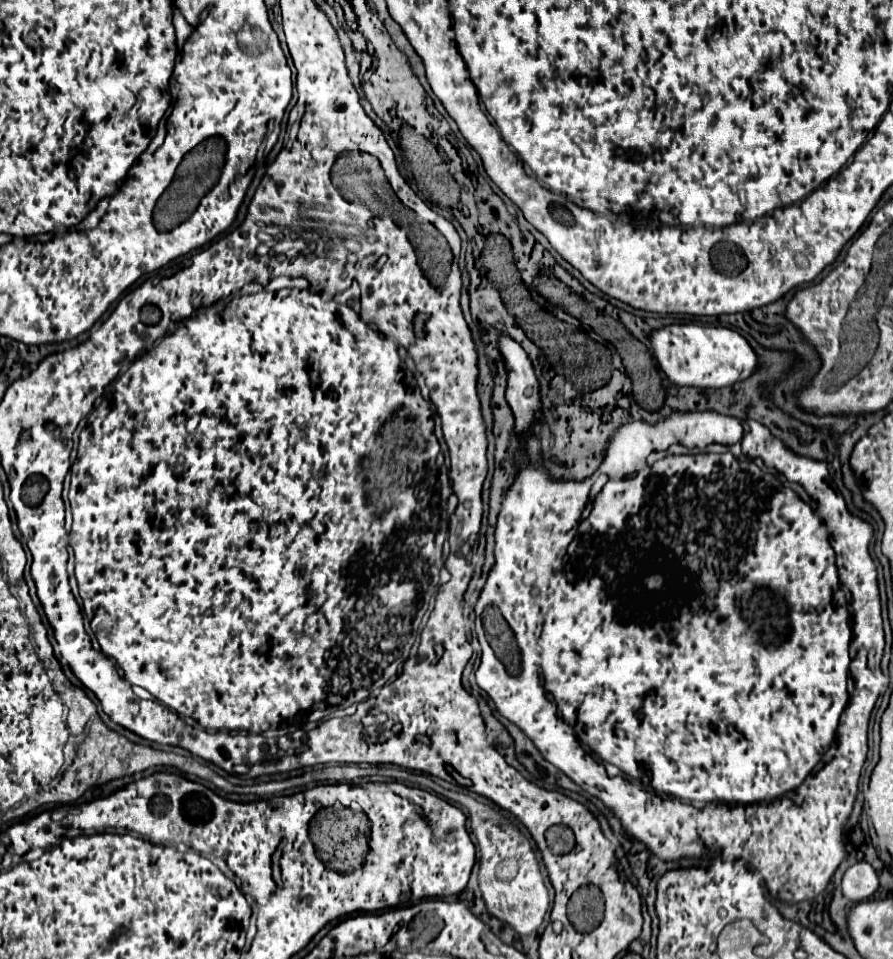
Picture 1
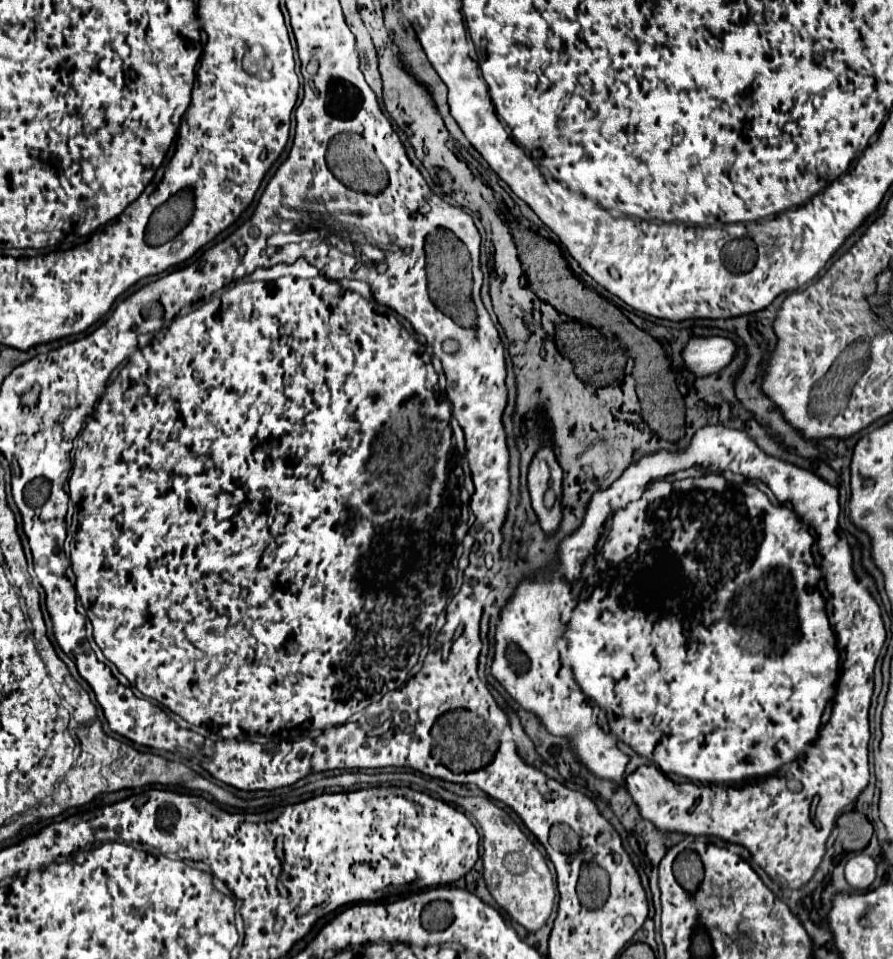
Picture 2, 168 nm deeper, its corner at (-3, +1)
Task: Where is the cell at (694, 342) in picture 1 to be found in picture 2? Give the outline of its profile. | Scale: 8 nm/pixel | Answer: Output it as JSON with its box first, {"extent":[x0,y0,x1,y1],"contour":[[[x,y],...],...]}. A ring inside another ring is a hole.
{"extent":[682,337,734,375],"contour":[[[694,337],[686,345],[682,357],[686,367],[694,375],[712,375],[730,363],[730,359],[734,357],[734,343],[724,337]]]}

